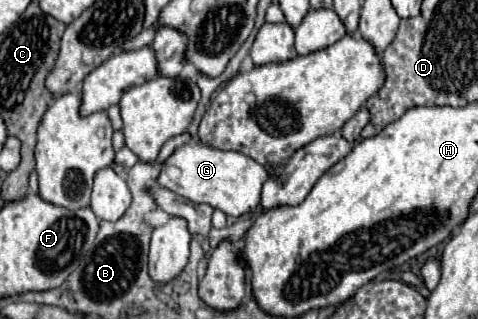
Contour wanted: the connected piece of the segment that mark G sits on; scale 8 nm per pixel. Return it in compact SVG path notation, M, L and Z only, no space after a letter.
M201 141L177 147L163 163L157 185L165 187L193 203L207 203L219 207L225 215L241 217L255 211L261 197L261 185L267 179L267 167L255 163L251 157L237 151L221 151Z

